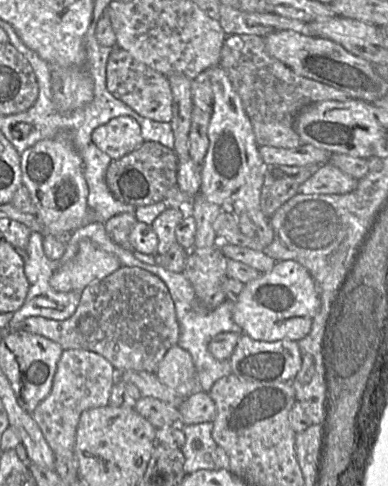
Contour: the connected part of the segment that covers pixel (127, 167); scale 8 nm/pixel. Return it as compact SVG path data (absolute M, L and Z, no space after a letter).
M143 142L140 147L118 160L112 160L106 172L106 184L113 196L136 208L163 202L167 193L177 186L179 159L175 151L158 142Z

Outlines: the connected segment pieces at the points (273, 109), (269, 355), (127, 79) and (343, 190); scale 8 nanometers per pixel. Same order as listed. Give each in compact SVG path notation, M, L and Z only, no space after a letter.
M229 35L221 50L221 67L228 74L233 88L240 96L248 115L258 146L296 148L302 140L296 133L296 116L308 105L326 101L346 101L349 98L329 85L303 77L272 57L265 44L265 38L257 35Z
M247 334L239 341L229 359L230 373L251 382L292 382L301 369L301 354L296 341L258 341Z
M114 47L106 68L106 88L137 114L156 122L172 119L173 95L169 78L151 67L137 61L128 51Z
M331 163L319 169L298 188L297 194L346 194L357 187L358 180L341 172Z

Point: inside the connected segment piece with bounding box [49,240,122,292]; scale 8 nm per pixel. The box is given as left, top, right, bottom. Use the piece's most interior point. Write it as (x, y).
(90, 264)

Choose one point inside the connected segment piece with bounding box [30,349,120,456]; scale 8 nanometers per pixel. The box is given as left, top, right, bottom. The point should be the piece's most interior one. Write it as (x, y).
(83, 380)

